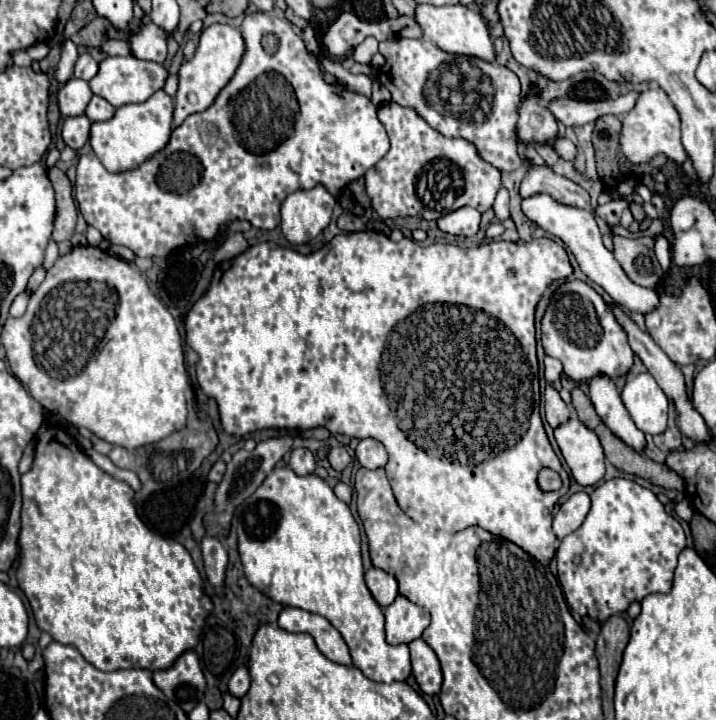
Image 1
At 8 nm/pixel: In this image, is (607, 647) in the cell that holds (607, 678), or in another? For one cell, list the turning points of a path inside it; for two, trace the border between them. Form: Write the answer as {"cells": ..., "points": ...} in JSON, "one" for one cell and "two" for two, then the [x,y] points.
{"cells":"one","points":[[609,663]]}

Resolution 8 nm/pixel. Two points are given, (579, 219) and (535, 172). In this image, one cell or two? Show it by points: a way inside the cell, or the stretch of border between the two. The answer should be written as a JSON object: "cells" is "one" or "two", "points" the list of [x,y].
{"cells":"two","points":[[524,199],[543,193],[551,196],[553,200],[559,201],[559,204],[593,211]]}

